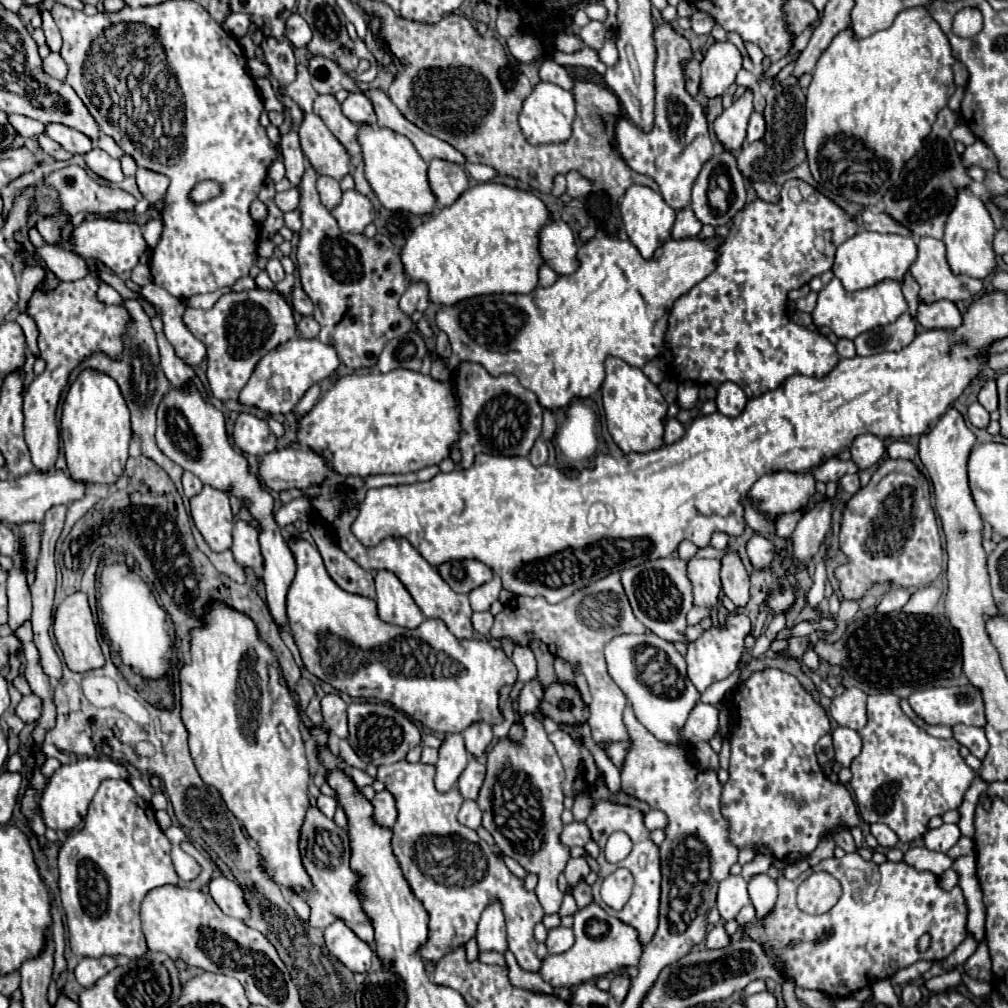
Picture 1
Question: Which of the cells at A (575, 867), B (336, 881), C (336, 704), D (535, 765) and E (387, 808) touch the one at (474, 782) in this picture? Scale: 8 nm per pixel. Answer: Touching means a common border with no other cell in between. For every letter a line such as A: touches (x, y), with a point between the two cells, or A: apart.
A: apart
B: apart
C: apart
D: touches (483, 781)
E: apart

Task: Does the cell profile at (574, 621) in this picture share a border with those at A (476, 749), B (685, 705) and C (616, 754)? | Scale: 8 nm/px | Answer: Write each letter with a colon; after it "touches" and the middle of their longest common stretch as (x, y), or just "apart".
A: apart
B: touches (606, 662)
C: touches (615, 743)

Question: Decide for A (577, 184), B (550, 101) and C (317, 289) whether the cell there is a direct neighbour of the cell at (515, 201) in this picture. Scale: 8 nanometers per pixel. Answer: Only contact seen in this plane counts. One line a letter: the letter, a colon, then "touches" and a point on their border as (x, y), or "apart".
A: apart
B: apart
C: touches (402, 266)

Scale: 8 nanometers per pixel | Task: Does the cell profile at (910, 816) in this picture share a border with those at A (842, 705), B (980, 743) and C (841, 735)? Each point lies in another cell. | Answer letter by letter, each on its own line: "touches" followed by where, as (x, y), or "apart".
A: touches (866, 713)
B: touches (957, 741)
C: touches (860, 750)

